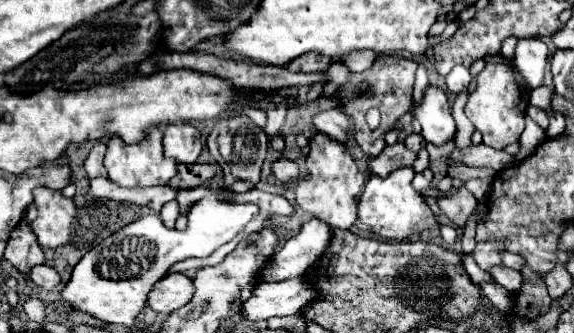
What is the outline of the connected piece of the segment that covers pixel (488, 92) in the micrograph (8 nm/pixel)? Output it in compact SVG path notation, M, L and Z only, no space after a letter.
M486 64L476 78L476 88L470 92L464 112L474 128L482 134L484 144L504 150L508 144L518 142L524 130L524 116L528 108L528 92L524 90L522 76L510 64Z

